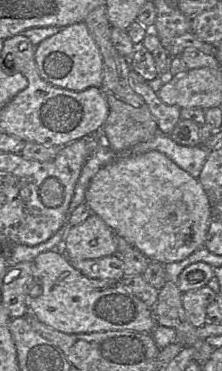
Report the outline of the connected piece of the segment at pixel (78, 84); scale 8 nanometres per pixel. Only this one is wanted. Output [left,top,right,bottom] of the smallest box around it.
[35,22,103,91]

